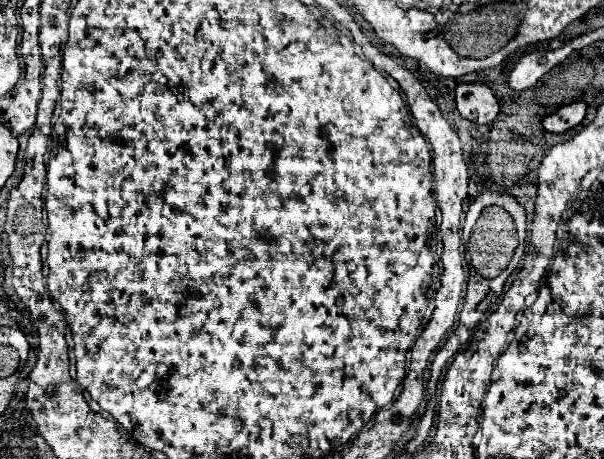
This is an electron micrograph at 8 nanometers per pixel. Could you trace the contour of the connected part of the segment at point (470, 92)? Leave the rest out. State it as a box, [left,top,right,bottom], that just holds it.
[456,82,498,124]

